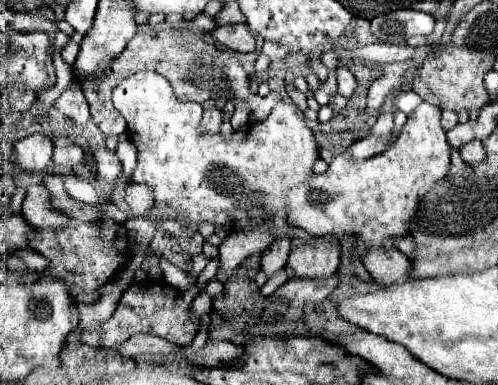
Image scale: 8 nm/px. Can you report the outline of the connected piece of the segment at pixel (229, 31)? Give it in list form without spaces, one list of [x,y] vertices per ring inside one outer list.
[[[224,24],[224,26],[218,26],[216,30],[212,30],[212,36],[232,48],[232,50],[238,50],[238,52],[254,52],[256,48],[256,40],[254,40],[254,34],[248,30],[246,24]]]

